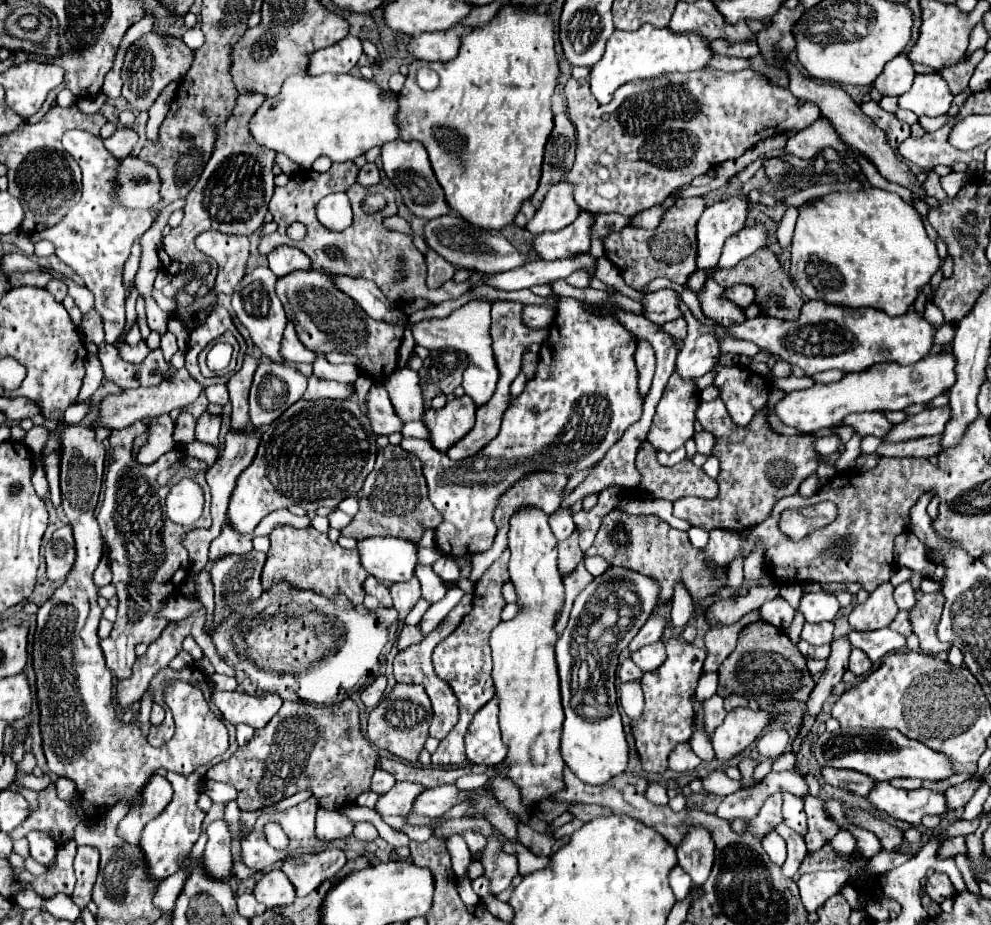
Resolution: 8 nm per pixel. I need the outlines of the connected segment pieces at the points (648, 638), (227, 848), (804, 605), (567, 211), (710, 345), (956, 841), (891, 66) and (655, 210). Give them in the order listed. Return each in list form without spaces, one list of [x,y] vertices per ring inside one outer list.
[[[650,616],[650,618],[646,620],[646,624],[638,630],[638,634],[634,636],[634,640],[630,642],[630,646],[628,646],[630,654],[636,652],[636,650],[640,650],[640,648],[646,646],[646,644],[658,642],[660,636],[662,636],[662,628],[664,628],[664,620],[658,618],[658,616]]]
[[[216,820],[206,828],[208,844],[203,854],[203,865],[210,878],[228,880],[232,870],[231,836],[224,820]]]
[[[808,592],[802,596],[798,610],[804,614],[806,622],[824,622],[824,620],[834,620],[834,616],[840,610],[840,604],[830,594]]]
[[[560,182],[548,190],[542,206],[536,210],[526,228],[532,234],[556,232],[572,224],[578,214],[580,206],[574,202],[574,186],[570,186],[570,182]]]
[[[680,302],[682,314],[688,322],[688,336],[684,342],[684,348],[678,352],[676,358],[676,374],[682,380],[696,380],[704,376],[714,362],[718,362],[720,352],[718,352],[718,342],[716,334],[722,334],[724,330],[714,330],[708,326],[702,326],[688,310],[684,302]]]
[[[956,836],[956,838],[950,838],[950,840],[942,842],[942,848],[939,848],[938,853],[940,858],[948,858],[957,854],[966,856],[966,860],[970,862],[970,856],[966,854],[966,844],[964,844],[964,838],[962,838],[962,836]]]
[[[898,54],[884,66],[874,86],[882,96],[900,96],[910,90],[914,78],[916,78],[916,72],[908,54]]]
[[[668,198],[664,204],[658,204],[658,206],[652,206],[652,208],[648,208],[646,212],[640,212],[636,218],[632,218],[632,224],[636,224],[636,226],[642,226],[642,228],[656,228],[658,226],[658,222],[660,222],[660,218],[662,218],[662,214],[666,212],[666,208],[670,208],[674,204],[674,200],[672,198]]]

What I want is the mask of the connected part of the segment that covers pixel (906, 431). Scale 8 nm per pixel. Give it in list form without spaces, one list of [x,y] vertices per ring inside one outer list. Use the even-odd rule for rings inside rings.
[[[950,406],[924,410],[920,414],[908,416],[902,424],[896,424],[886,436],[886,440],[904,442],[904,440],[922,438],[922,436],[936,436],[936,434],[942,434],[942,430],[946,428],[946,422],[950,422]]]

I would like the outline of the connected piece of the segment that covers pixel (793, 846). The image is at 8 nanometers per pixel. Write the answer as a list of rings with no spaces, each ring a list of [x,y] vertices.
[[[784,823],[779,824],[775,830],[782,836],[787,845],[787,858],[784,862],[784,874],[788,878],[792,878],[796,874],[796,870],[800,868],[804,856],[806,856],[806,844],[804,837],[797,834]]]

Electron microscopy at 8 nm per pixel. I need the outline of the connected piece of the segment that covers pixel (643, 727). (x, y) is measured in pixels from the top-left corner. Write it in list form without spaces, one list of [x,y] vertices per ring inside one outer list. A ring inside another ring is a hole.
[[[668,640],[666,642],[666,662],[642,676],[642,690],[644,690],[644,712],[640,718],[630,722],[630,730],[636,740],[636,748],[642,760],[644,772],[650,774],[666,774],[668,772],[668,756],[680,744],[688,742],[692,736],[694,726],[694,706],[692,696],[698,686],[698,678],[702,676],[702,664],[706,652],[696,648],[694,644],[686,644],[682,640]]]

